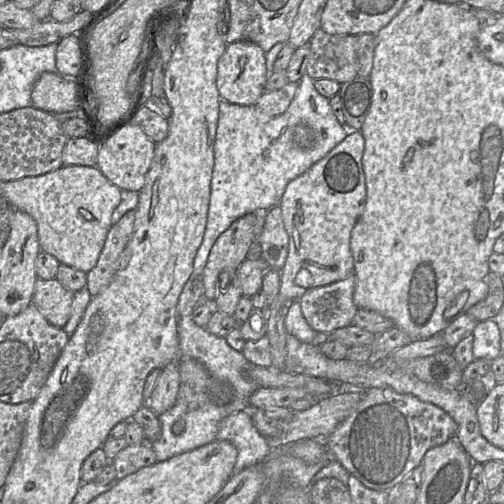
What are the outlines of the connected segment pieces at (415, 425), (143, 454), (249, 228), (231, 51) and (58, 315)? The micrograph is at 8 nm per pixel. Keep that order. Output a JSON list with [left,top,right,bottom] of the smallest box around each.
[[323,388,456,492],[111,442,157,480],[201,213,255,304],[217,40,268,105],[32,278,74,328]]

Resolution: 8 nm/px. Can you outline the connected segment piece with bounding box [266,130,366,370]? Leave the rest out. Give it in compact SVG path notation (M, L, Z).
M349 130L346 138L336 145L326 156L314 163L304 173L291 180L280 199L284 228L288 235L288 253L280 272L280 289L268 308L267 337L270 343L272 366L284 370L286 358L286 330L281 313L282 304L288 300L298 300L307 291L343 280L353 273L354 263L350 250L350 235L357 219L362 214L366 200L366 184L362 167L365 139L359 130Z

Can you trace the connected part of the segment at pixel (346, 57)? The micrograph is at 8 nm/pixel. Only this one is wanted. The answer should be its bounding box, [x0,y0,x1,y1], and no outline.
[307,28,358,84]

